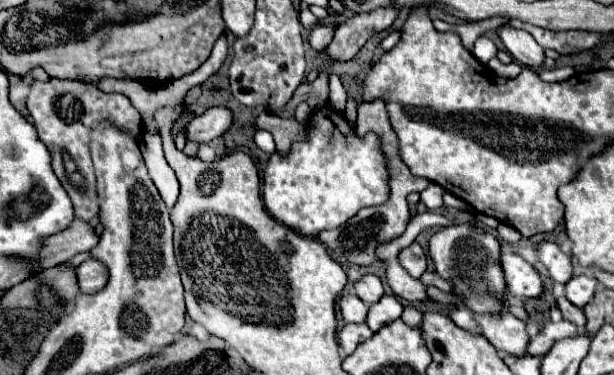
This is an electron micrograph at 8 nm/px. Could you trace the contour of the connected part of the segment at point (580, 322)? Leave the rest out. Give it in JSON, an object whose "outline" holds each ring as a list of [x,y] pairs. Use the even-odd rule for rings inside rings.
{"outline":[[[560,297],[560,299],[558,299],[558,309],[562,311],[562,315],[564,315],[566,321],[574,323],[576,327],[580,327],[580,331],[584,329],[584,325],[586,325],[586,317],[584,317],[584,313],[582,313],[580,307],[574,307],[566,297]]]}

